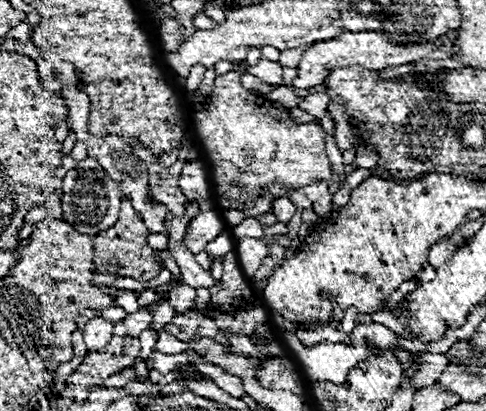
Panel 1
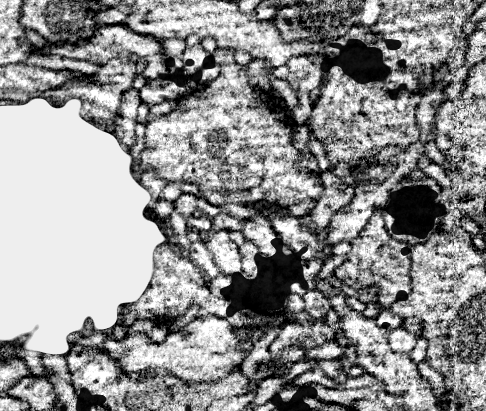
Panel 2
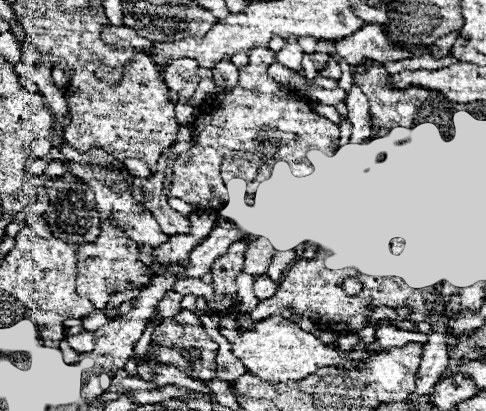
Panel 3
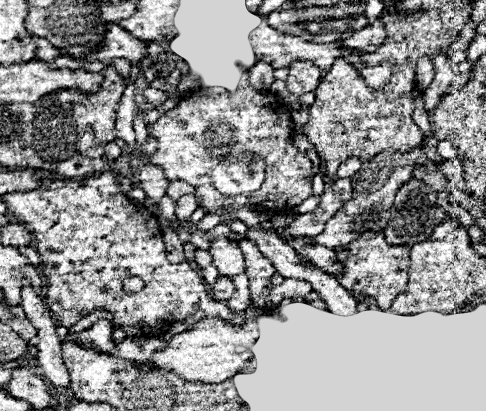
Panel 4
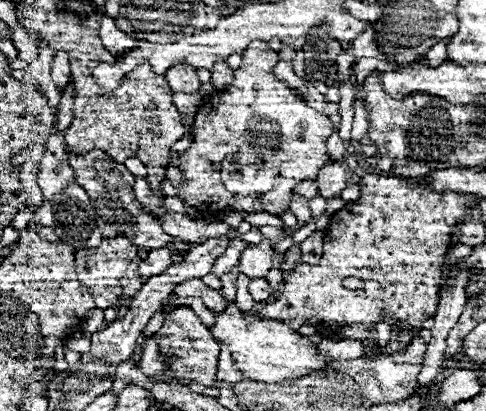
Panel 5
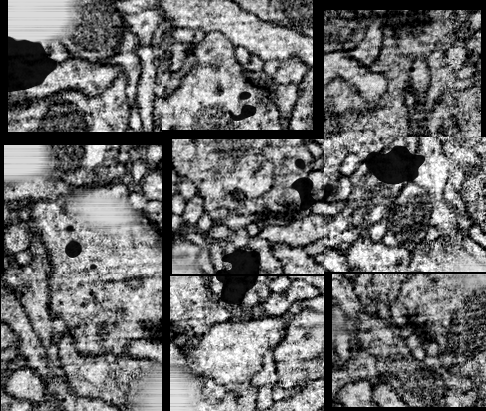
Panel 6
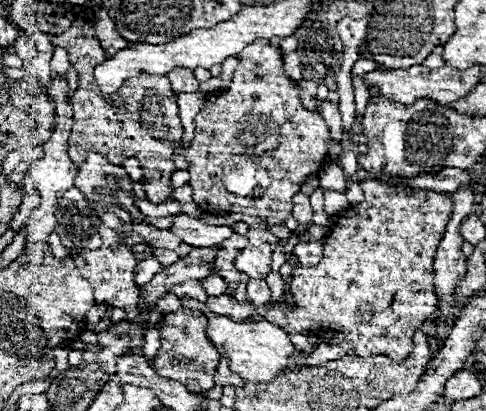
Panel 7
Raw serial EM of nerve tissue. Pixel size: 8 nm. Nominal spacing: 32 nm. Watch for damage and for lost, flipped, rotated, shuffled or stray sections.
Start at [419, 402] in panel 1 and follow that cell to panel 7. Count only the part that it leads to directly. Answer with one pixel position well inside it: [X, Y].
[464, 385]

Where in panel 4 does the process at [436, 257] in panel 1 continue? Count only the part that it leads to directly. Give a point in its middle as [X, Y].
[13, 234]

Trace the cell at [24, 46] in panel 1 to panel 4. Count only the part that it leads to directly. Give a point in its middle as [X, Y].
[479, 45]

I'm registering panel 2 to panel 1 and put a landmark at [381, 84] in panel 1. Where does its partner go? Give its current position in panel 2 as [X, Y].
[92, 78]

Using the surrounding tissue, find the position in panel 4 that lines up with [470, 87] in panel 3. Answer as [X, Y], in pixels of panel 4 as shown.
[15, 87]

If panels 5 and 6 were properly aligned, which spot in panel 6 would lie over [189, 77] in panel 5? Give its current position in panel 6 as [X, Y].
[284, 69]

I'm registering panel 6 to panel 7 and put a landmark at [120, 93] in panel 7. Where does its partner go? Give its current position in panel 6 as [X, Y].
[360, 103]

